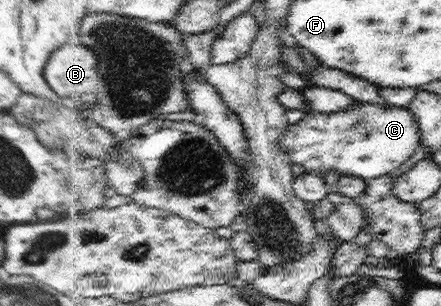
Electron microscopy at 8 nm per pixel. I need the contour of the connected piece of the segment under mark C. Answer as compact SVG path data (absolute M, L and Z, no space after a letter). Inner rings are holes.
M363 101L340 112L308 112L300 124L291 124L282 138L284 151L288 151L293 163L303 165L305 171L326 174L338 170L341 176L358 175L369 181L396 171L422 144L420 123L408 107L382 108Z

